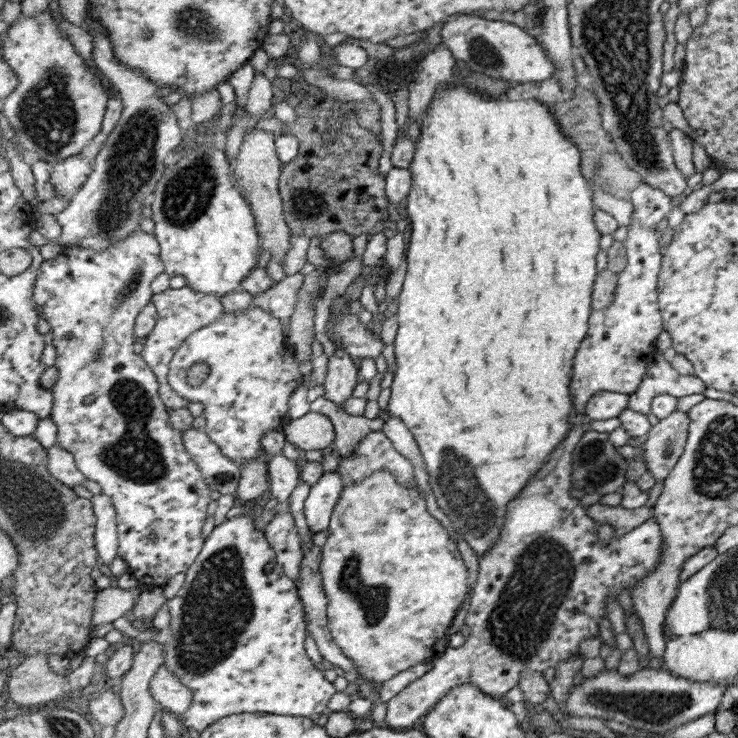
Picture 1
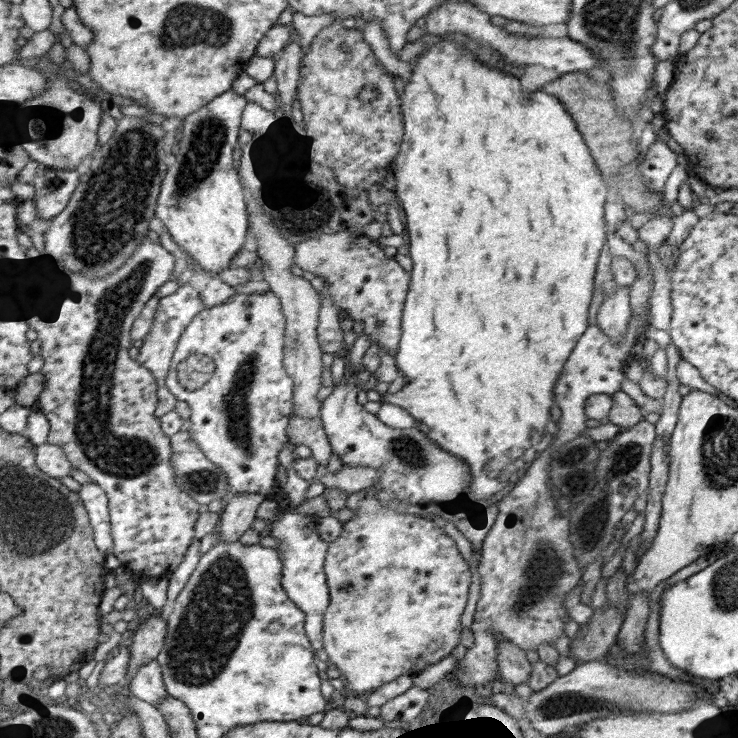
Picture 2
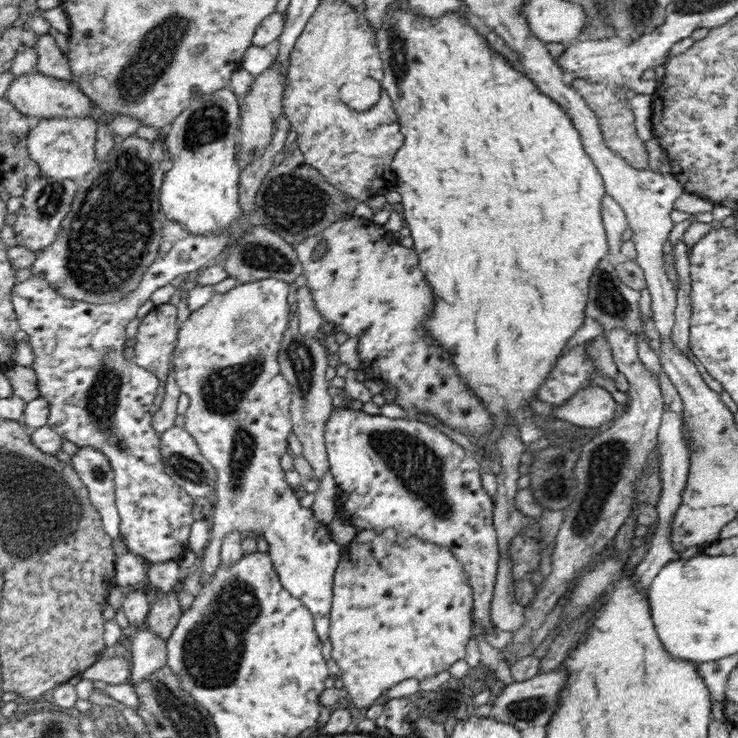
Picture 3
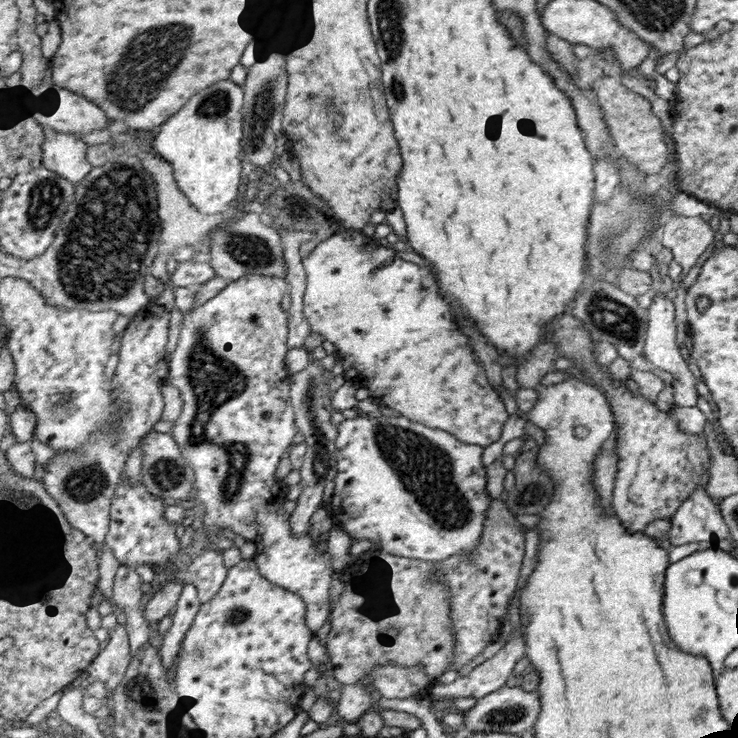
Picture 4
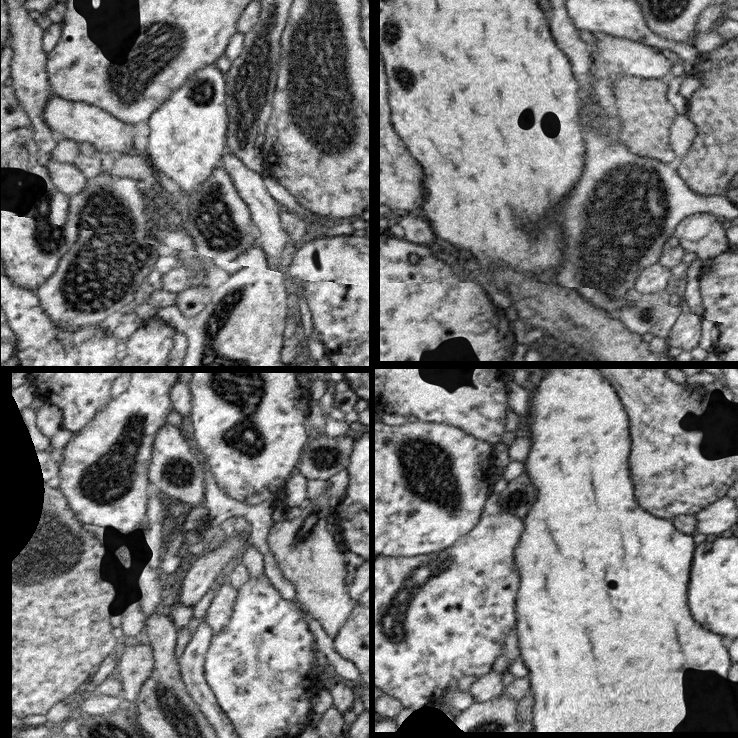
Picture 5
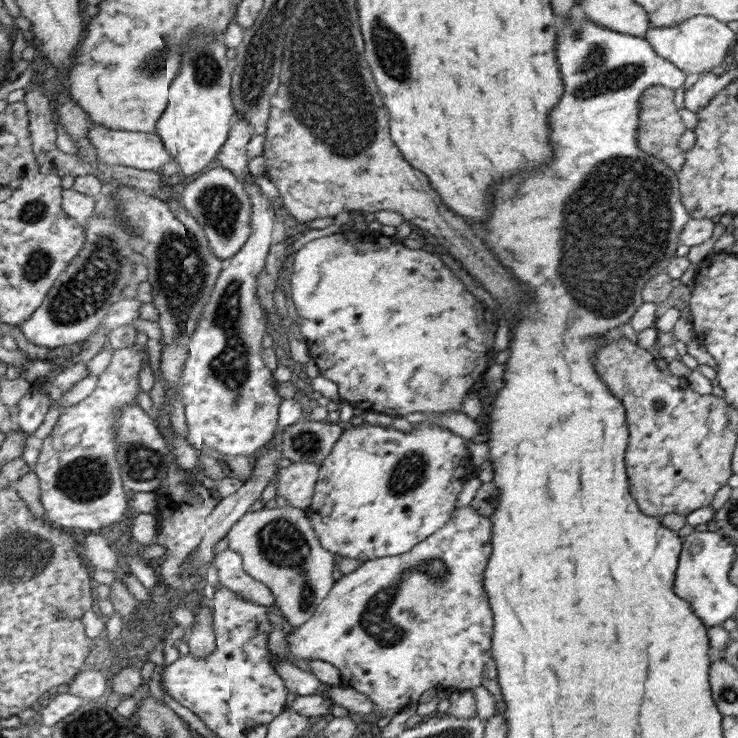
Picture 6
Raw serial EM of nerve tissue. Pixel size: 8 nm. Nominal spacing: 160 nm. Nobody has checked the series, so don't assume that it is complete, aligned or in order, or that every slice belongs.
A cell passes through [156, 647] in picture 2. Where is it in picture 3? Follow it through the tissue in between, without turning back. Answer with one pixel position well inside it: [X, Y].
[164, 618]

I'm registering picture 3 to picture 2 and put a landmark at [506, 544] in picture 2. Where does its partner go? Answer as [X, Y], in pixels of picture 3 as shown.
[506, 545]

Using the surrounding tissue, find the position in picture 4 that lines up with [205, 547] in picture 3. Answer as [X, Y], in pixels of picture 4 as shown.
[195, 555]

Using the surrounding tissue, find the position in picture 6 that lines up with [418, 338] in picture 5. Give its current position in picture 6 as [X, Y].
[399, 339]

